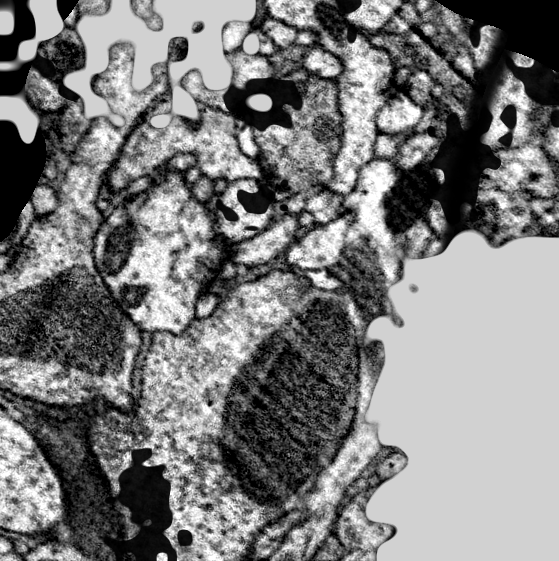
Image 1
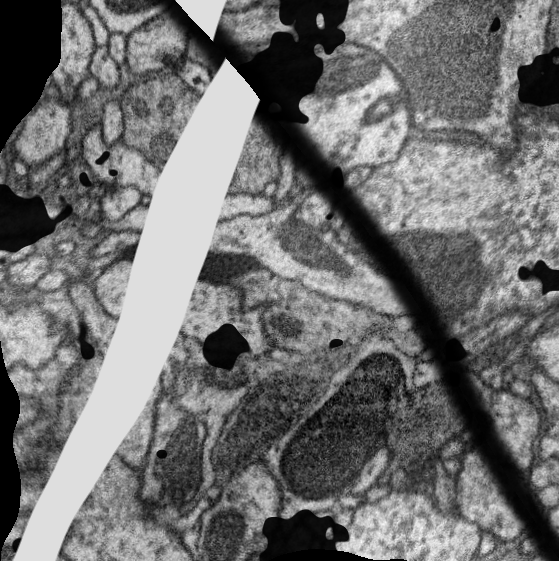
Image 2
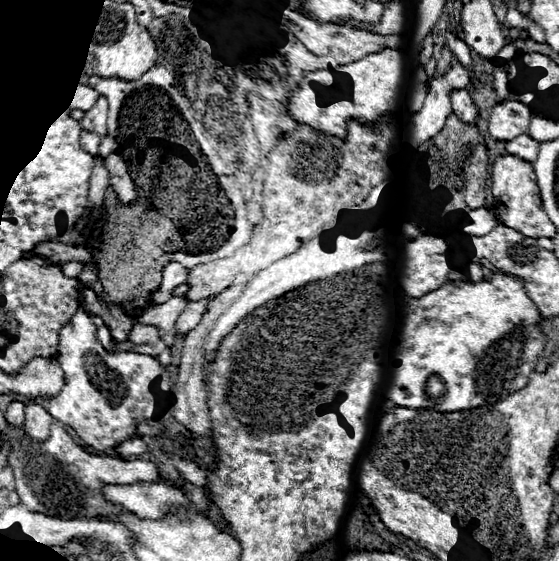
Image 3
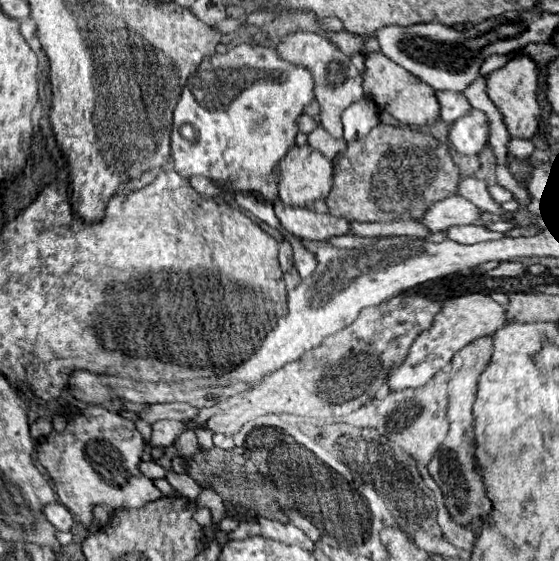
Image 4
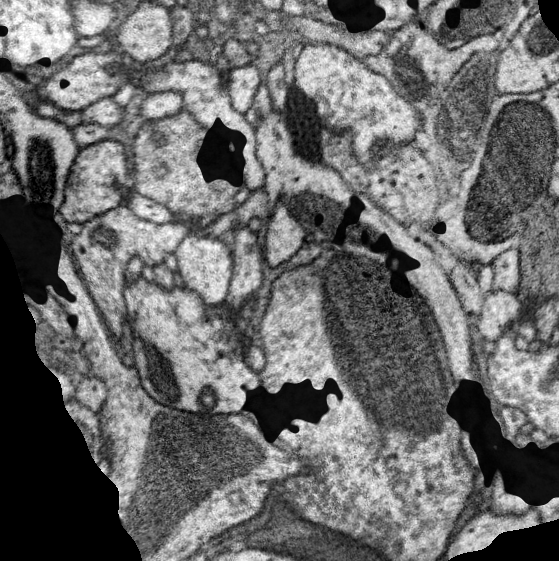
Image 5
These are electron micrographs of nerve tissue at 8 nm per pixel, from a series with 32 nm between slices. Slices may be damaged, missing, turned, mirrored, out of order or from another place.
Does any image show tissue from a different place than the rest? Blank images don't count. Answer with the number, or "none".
none

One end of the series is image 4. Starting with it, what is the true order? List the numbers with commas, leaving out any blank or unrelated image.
4, 3, 2, 5, 1

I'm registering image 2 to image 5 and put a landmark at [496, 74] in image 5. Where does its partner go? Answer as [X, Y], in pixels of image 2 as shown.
[246, 463]

